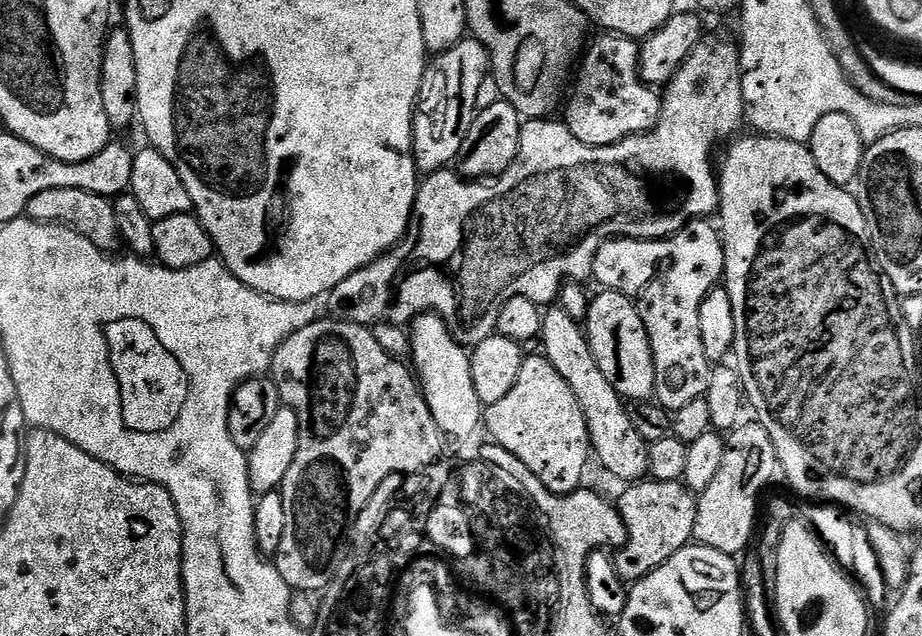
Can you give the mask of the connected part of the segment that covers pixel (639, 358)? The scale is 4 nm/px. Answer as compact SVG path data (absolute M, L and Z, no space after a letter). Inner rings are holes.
M607 290L599 294L601 296L591 297L588 319L582 324L584 331L588 333L590 350L594 350L594 362L598 362L598 370L606 374L610 386L614 386L614 390L618 390L625 401L651 401L656 391L656 375L646 326L630 298L626 298L621 292Z

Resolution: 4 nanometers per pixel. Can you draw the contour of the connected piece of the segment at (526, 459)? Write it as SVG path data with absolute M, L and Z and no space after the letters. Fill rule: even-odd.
M529 355L525 359L522 370L518 374L518 382L502 402L494 402L486 408L486 432L490 435L491 443L502 446L518 458L536 475L555 496L570 496L581 487L582 470L585 469L590 459L590 441L588 438L588 427L586 418L582 414L582 406L578 406L578 398L574 398L574 390L566 386L566 378L550 366L550 362L545 360L543 355Z

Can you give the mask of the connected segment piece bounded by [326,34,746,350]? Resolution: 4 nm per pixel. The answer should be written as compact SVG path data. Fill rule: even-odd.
M711 34L705 35L701 39L699 46L694 49L691 54L686 58L686 62L679 68L679 70L672 76L671 80L668 81L666 87L662 92L662 99L660 102L660 117L654 127L645 132L642 136L631 136L626 138L622 142L617 144L611 144L610 146L586 146L582 142L578 142L578 138L574 138L574 134L570 134L567 124L563 122L557 122L555 119L545 118L543 120L524 120L520 129L520 145L518 146L518 154L514 158L514 162L511 166L504 171L501 176L495 178L485 178L483 180L470 180L460 175L459 171L456 170L441 170L438 172L427 173L419 181L416 190L416 201L412 207L412 221L408 223L408 231L404 233L404 237L399 240L398 243L389 251L384 253L383 256L378 257L374 263L367 264L362 270L358 270L354 274L350 274L350 278L346 278L342 282L338 282L338 286L334 286L334 290L329 292L326 297L326 308L329 313L335 319L345 320L346 322L354 322L355 324L363 324L365 326L408 326L411 325L412 321L416 317L422 315L423 312L434 312L437 316L440 316L446 322L446 326L450 330L450 334L458 343L463 344L465 348L471 350L478 346L478 342L486 342L486 338L490 338L496 332L496 323L498 322L498 314L502 310L502 306L506 302L510 302L510 298L515 296L521 296L522 298L530 298L530 302L541 306L548 306L553 303L559 297L561 288L564 287L566 281L568 282L584 282L592 276L592 267L594 266L594 258L598 254L600 245L603 241L611 240L613 238L619 238L621 240L667 240L669 236L675 236L676 233L684 229L685 226L690 223L691 220L703 220L711 217L720 207L720 186L718 183L718 172L711 164L708 159L712 156L712 151L719 146L720 140L728 142L733 139L741 131L740 127L745 127L746 117L744 114L744 99L742 98L742 82L740 81L740 45L735 39L732 40L728 36L711 36Z

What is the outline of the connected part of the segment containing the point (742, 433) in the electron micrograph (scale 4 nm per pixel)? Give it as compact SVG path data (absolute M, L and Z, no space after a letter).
M741 423L740 427L727 433L726 447L722 454L722 466L718 466L718 474L714 474L714 482L710 482L710 486L706 486L706 490L699 493L696 502L696 521L694 522L692 540L701 544L703 548L713 548L733 558L739 557L739 552L751 540L753 543L754 533L758 528L758 520L756 524L756 503L760 500L760 491L771 482L772 475L777 475L778 472L776 451L770 434L760 423L751 423Z

